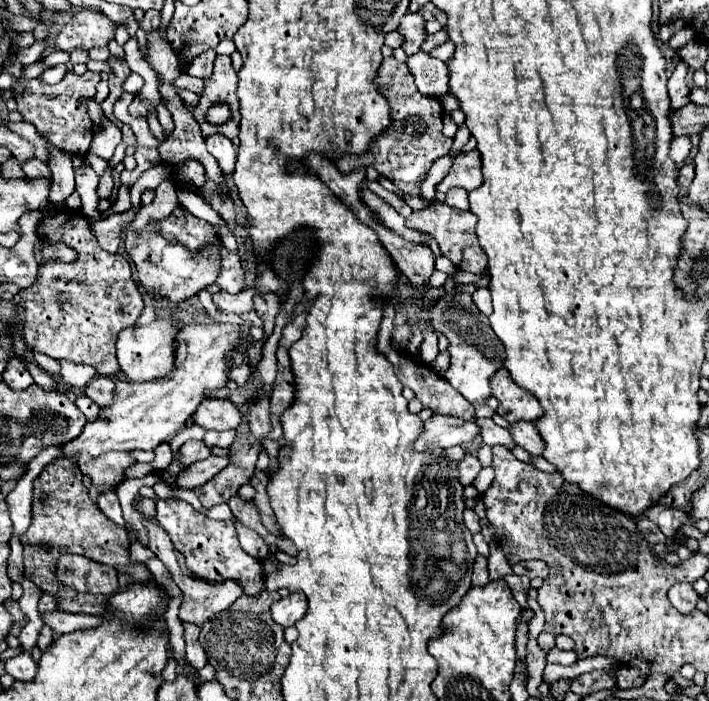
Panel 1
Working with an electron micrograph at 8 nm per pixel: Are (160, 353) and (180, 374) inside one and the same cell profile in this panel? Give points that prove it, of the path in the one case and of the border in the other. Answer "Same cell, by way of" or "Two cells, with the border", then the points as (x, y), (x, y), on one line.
Two cells, with the border (122, 377), (124, 380), (136, 385), (167, 376), (174, 367), (172, 344), (175, 342), (176, 332), (179, 332), (180, 328), (183, 328), (184, 325)

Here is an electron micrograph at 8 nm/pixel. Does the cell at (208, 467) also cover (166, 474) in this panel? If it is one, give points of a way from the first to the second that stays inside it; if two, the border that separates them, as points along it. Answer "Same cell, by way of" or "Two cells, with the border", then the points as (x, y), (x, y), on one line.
Two cells, with the border (182, 488), (180, 484), (177, 483), (177, 479), (180, 478), (180, 474), (182, 474), (183, 471), (186, 471), (187, 467)

